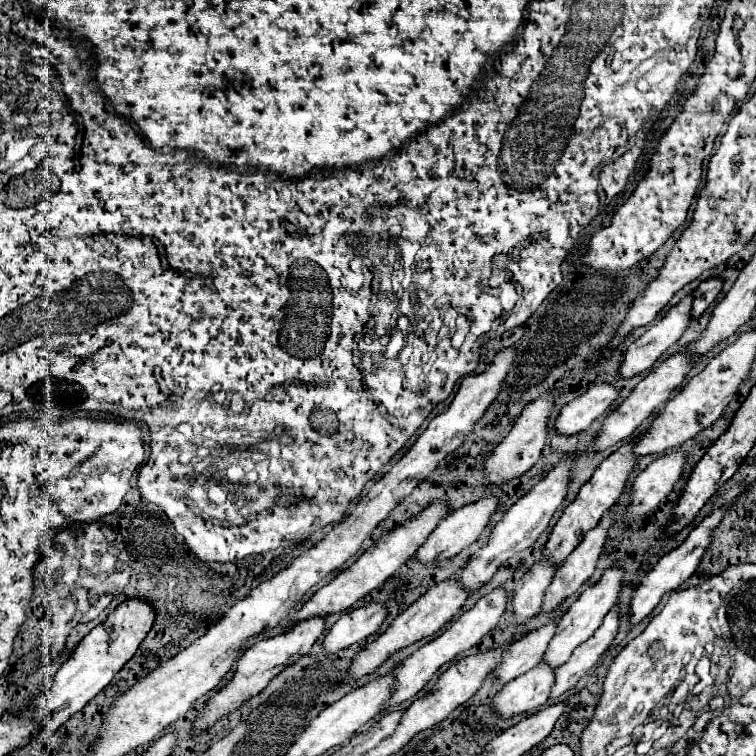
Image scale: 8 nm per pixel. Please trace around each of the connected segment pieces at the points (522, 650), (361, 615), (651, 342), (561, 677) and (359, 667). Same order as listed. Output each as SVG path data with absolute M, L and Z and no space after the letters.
M554 619L550 625L542 625L540 629L528 633L526 637L522 637L520 641L516 641L516 645L510 647L510 651L504 655L502 665L494 671L496 675L496 689L500 691L508 681L512 681L514 677L526 673L528 669L536 667L542 657L544 657L544 649L548 649L548 641L552 641L552 637L556 635L556 625L560 619Z
M382 601L368 603L358 609L350 609L344 617L340 617L330 633L324 637L324 649L328 653L336 653L352 643L364 641L368 635L376 633L384 619L388 617L388 607Z
M688 293L674 307L666 311L666 315L656 321L644 335L640 335L628 349L624 363L620 365L622 377L634 377L642 371L652 369L652 365L660 359L664 351L668 351L688 329L692 321L692 301L694 295Z
M612 607L610 613L604 617L604 623L598 627L598 631L580 647L576 647L572 657L564 665L560 665L560 669L556 671L556 683L552 687L550 697L560 697L564 691L572 689L578 683L578 679L596 665L600 655L610 647L610 643L618 635L618 627L620 611L618 607Z
M450 577L450 579L442 581L442 583L436 583L418 601L414 601L404 613L400 613L392 621L392 625L386 629L386 633L382 633L372 645L368 645L362 653L358 653L354 657L354 663L350 667L350 673L354 673L356 677L368 675L368 673L376 671L380 667L380 663L384 659L388 659L388 655L392 655L394 651L398 651L402 647L408 647L408 645L416 643L418 639L422 639L422 637L434 635L440 627L444 627L460 611L460 607L466 603L466 599L470 597L470 593L472 591L464 589L464 585L460 585L460 581L456 581L456 577Z

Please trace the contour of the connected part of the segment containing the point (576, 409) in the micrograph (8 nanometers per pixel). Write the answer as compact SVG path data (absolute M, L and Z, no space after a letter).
M600 383L592 385L586 393L582 393L578 399L570 401L562 407L556 429L562 435L574 435L590 427L590 423L606 413L606 409L620 397L620 391L612 383Z

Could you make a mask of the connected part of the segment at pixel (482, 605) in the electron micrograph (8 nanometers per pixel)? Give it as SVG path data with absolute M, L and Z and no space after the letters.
M502 587L490 591L488 595L484 595L482 599L478 599L478 603L476 603L470 611L462 613L454 623L450 623L450 627L448 627L440 637L432 639L428 645L424 645L422 649L414 651L410 657L406 657L404 663L400 665L400 669L396 669L398 689L392 693L392 699L390 699L388 705L396 705L396 703L400 705L400 703L408 701L410 697L414 697L414 695L428 683L428 679L430 679L444 663L456 659L456 655L460 655L460 653L468 651L470 647L478 645L478 641L480 641L488 631L492 631L492 629L496 627L498 619L500 619L500 617L504 615L504 611L506 611L506 603L508 603L508 595L506 595L506 591L504 591Z

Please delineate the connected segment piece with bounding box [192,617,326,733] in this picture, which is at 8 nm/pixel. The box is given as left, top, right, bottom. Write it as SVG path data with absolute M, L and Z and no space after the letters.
M314 617L314 619L308 619L308 621L300 621L296 623L292 629L288 629L286 633L282 635L276 635L272 639L262 639L258 643L254 643L238 661L238 667L236 667L236 673L234 673L234 679L222 687L204 707L204 711L200 713L200 717L196 719L194 723L194 733L200 733L204 729L208 729L210 725L214 725L222 715L238 709L246 699L258 695L268 683L272 677L276 677L282 669L286 669L288 665L292 665L294 661L298 661L302 655L306 655L310 651L310 647L316 643L316 639L324 633L324 627L326 627L326 617Z

